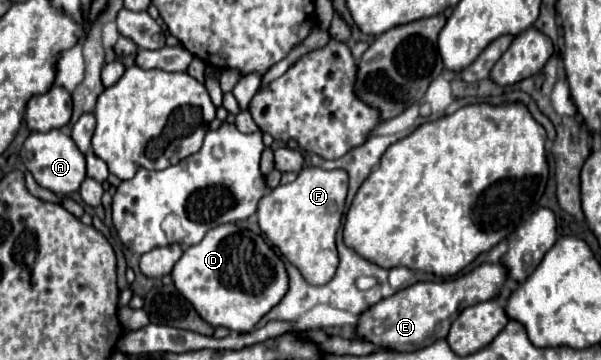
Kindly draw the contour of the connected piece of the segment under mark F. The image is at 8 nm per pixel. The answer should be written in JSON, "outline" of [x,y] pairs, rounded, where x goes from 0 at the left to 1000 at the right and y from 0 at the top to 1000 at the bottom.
{"outline":[[[526,461],[502,467],[486,511],[459,517],[433,556],[429,622],[443,661],[459,683],[519,789],[549,783],[562,750],[559,644],[569,622],[579,533],[576,472],[536,472]]]}

